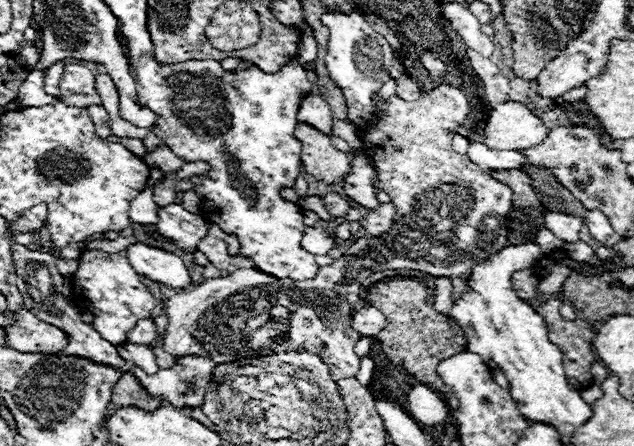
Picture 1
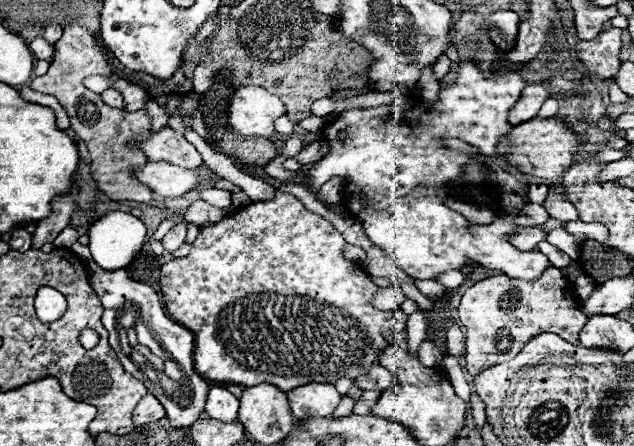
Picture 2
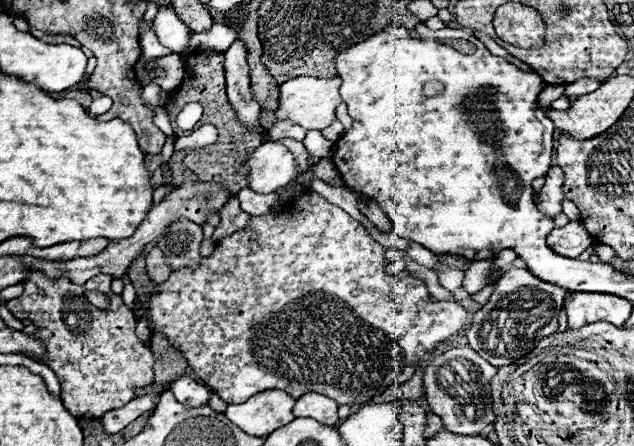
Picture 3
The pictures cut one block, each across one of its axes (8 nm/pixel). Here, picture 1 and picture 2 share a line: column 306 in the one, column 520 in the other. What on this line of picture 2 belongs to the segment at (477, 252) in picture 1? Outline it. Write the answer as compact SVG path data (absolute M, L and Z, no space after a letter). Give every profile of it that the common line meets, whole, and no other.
M554 266L548 268L538 282L524 282L508 278L506 274L484 278L464 292L458 314L466 326L466 370L474 378L482 374L484 368L496 366L496 362L512 360L536 334L554 332L578 346L580 326L588 320L578 308L572 284L566 282L562 272Z

